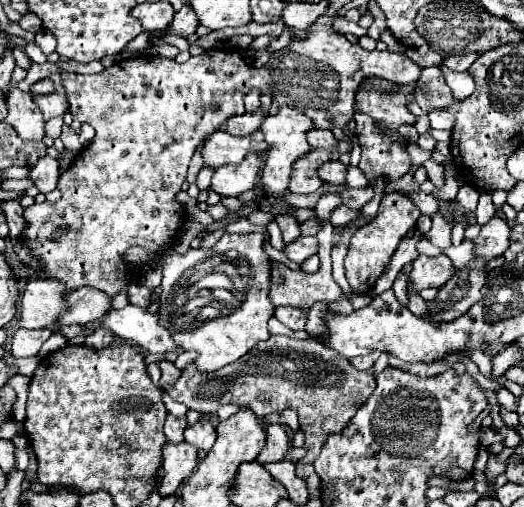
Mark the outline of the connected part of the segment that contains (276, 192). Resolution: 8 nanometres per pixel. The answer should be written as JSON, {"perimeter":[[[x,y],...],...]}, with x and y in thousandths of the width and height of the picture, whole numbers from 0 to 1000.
{"perimeter":[[[534,211],[534,219],[527,227],[511,227],[504,235],[504,243],[500,243],[504,278],[515,282],[515,294],[508,298],[508,325],[500,337],[500,361],[504,361],[508,385],[523,385],[523,389],[542,385],[542,377],[550,373],[557,325],[565,321],[565,314],[573,314],[576,306],[584,306],[595,294],[584,278],[584,262],[595,250],[599,250],[599,243],[592,231],[584,231],[576,219],[553,215],[553,211]]]}

